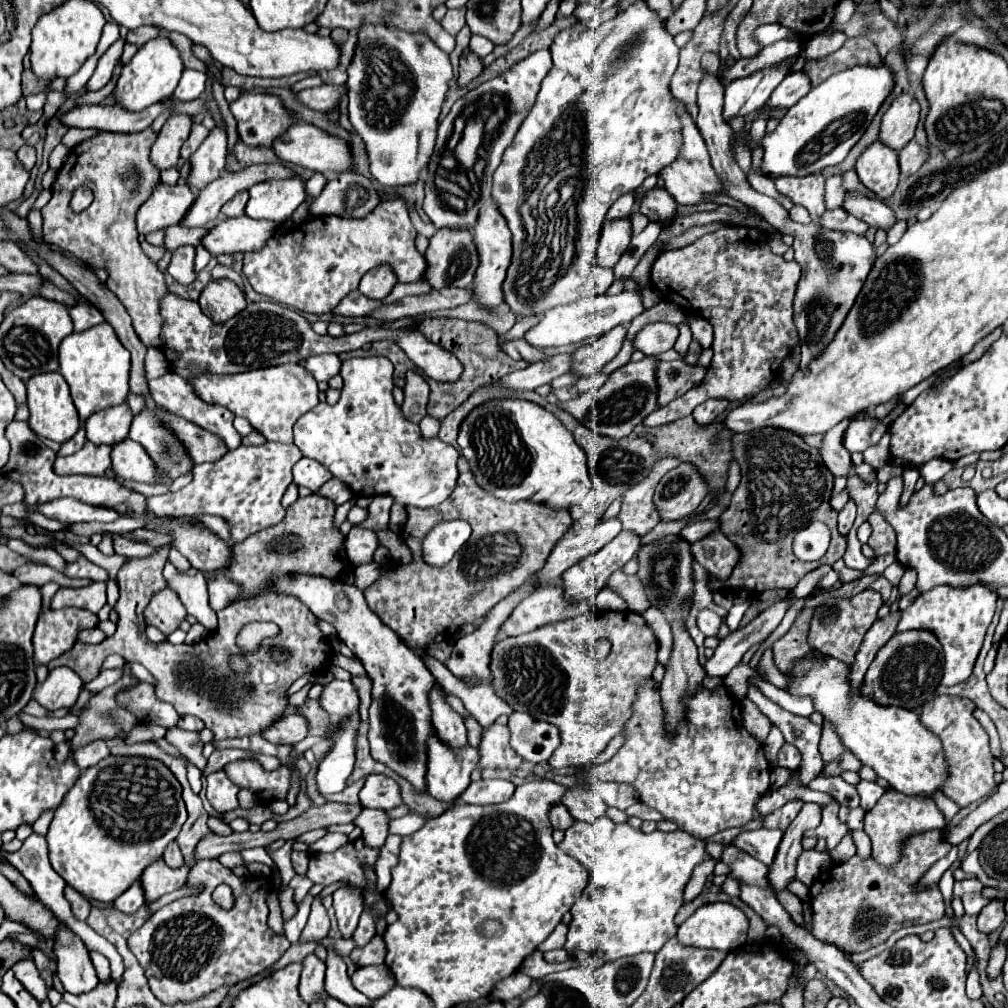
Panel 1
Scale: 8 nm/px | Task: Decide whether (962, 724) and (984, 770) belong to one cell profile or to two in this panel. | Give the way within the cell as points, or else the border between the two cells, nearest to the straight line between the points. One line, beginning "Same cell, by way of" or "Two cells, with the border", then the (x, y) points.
Same cell, by way of (974, 748)

